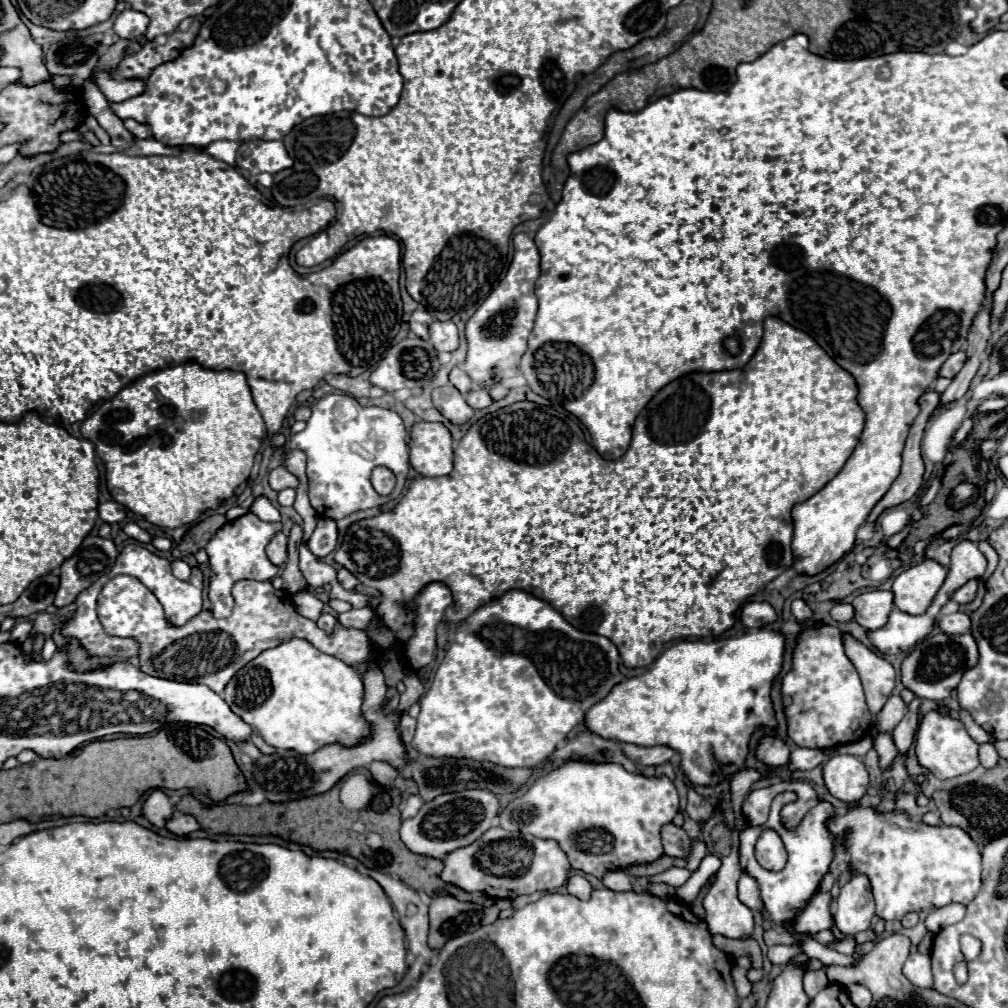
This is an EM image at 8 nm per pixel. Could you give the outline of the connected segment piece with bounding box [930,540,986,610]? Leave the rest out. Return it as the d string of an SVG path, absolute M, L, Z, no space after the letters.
M970 540L960 542L952 550L952 564L948 568L948 576L946 576L946 580L944 580L944 584L942 584L940 592L936 594L936 598L934 598L930 608L938 610L944 602L948 602L952 598L952 594L960 586L964 586L972 578L982 578L984 572L986 572L986 558L984 558L984 554Z

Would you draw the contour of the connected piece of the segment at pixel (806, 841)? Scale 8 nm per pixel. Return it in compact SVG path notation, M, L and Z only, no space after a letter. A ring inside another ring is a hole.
M782 792L778 794L774 800L772 800L772 808L770 808L770 818L766 824L762 826L756 826L756 828L746 828L742 834L740 834L740 864L742 864L742 870L746 874L750 874L752 878L756 878L758 886L760 886L760 894L762 894L762 902L764 902L764 908L766 908L766 916L776 924L776 926L784 926L788 924L794 914L816 894L818 890L818 884L822 880L822 876L828 872L828 866L832 862L832 856L834 856L834 842L832 842L832 836L826 828L826 820L834 814L834 808L828 804L828 802L820 802L818 806L814 806L812 810L806 812L804 820L800 822L800 826L794 830L794 832L788 832L784 830L782 822L780 822L780 810L784 804L788 802L796 802L796 794L794 792ZM764 830L774 830L776 834L780 834L784 846L786 846L786 852L788 852L788 862L786 866L780 870L780 872L770 872L770 870L764 870L758 862L756 862L756 856L754 856L754 846L756 846L756 840L758 836L764 832Z

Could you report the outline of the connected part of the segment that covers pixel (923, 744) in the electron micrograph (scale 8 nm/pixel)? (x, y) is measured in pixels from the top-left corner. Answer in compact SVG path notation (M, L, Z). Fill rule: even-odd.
M938 708L930 710L920 722L920 728L916 732L916 758L920 766L928 768L940 780L966 774L980 764L978 744L970 738L964 724L960 720L950 718L946 712L940 712Z

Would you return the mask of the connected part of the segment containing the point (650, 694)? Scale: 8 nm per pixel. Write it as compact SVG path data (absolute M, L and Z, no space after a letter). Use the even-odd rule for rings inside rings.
M754 630L742 636L710 642L680 640L672 644L642 676L616 684L606 698L588 710L584 724L590 732L618 742L632 742L638 746L666 744L682 754L682 770L692 784L714 786L744 764L748 756L748 740L756 728L776 726L770 702L770 682L782 670L782 654L784 636L774 630Z

